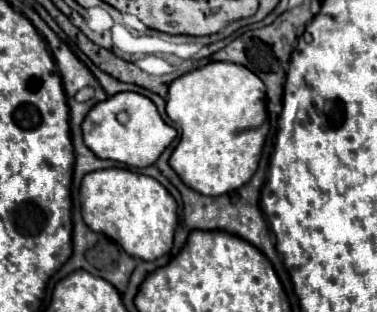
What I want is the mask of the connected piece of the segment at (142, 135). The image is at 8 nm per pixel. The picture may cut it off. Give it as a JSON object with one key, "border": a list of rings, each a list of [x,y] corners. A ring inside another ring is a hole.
{"border":[[[118,92],[106,98],[104,102],[92,106],[84,118],[82,132],[84,132],[84,144],[98,158],[108,158],[126,164],[130,168],[146,168],[154,164],[156,158],[166,150],[166,146],[176,138],[176,130],[162,120],[156,104],[138,92]],[[120,112],[128,114],[126,124],[118,122],[116,116]]]}

